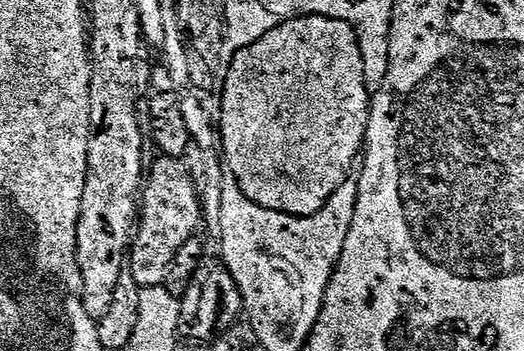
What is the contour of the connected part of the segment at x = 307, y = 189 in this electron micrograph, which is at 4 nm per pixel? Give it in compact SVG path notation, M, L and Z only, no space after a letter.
M297 16L292 20L286 20L281 26L269 30L269 34L265 34L248 48L236 52L231 57L231 67L227 70L226 78L221 100L223 109L219 112L219 124L217 123L217 136L221 145L222 159L225 161L226 167L232 168L236 172L240 183L239 189L244 194L250 194L253 202L257 202L257 206L265 206L274 212L284 212L290 216L317 214L317 210L321 210L321 206L325 206L325 202L333 194L333 190L337 190L337 186L341 186L341 182L345 182L348 176L352 175L365 148L372 93L368 92L365 86L365 62L361 62L361 50L355 31L345 22L328 16Z

